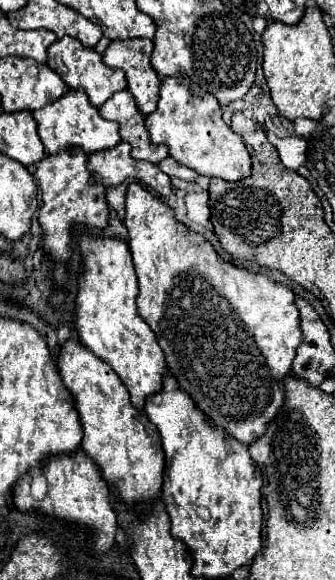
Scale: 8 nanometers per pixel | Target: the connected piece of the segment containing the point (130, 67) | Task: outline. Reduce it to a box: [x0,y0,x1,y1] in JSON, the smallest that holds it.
[103,38,159,114]

